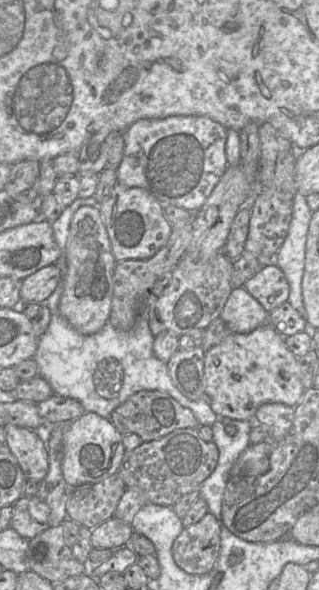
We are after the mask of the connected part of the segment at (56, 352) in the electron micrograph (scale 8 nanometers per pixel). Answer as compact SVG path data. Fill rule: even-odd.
M60 281L47 298L39 303L49 308L51 320L45 333L38 340L33 359L39 366L39 374L52 387L54 394L78 400L86 412L94 412L108 418L115 408L131 395L142 390L159 390L168 393L183 407L192 411L200 426L212 426L218 415L202 398L190 400L173 384L167 363L153 353L155 336L149 328L147 315L141 316L127 331L119 330L107 322L92 335L76 331L59 312L59 301L64 289Z

